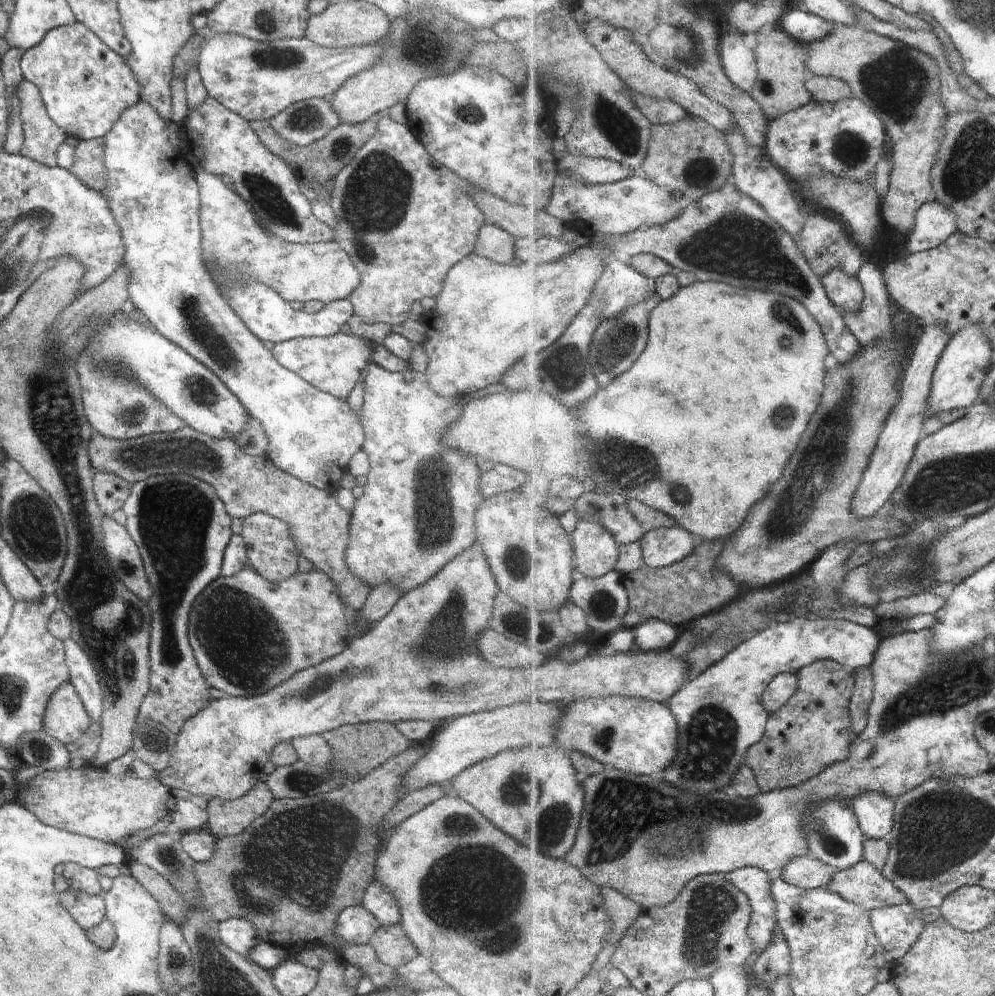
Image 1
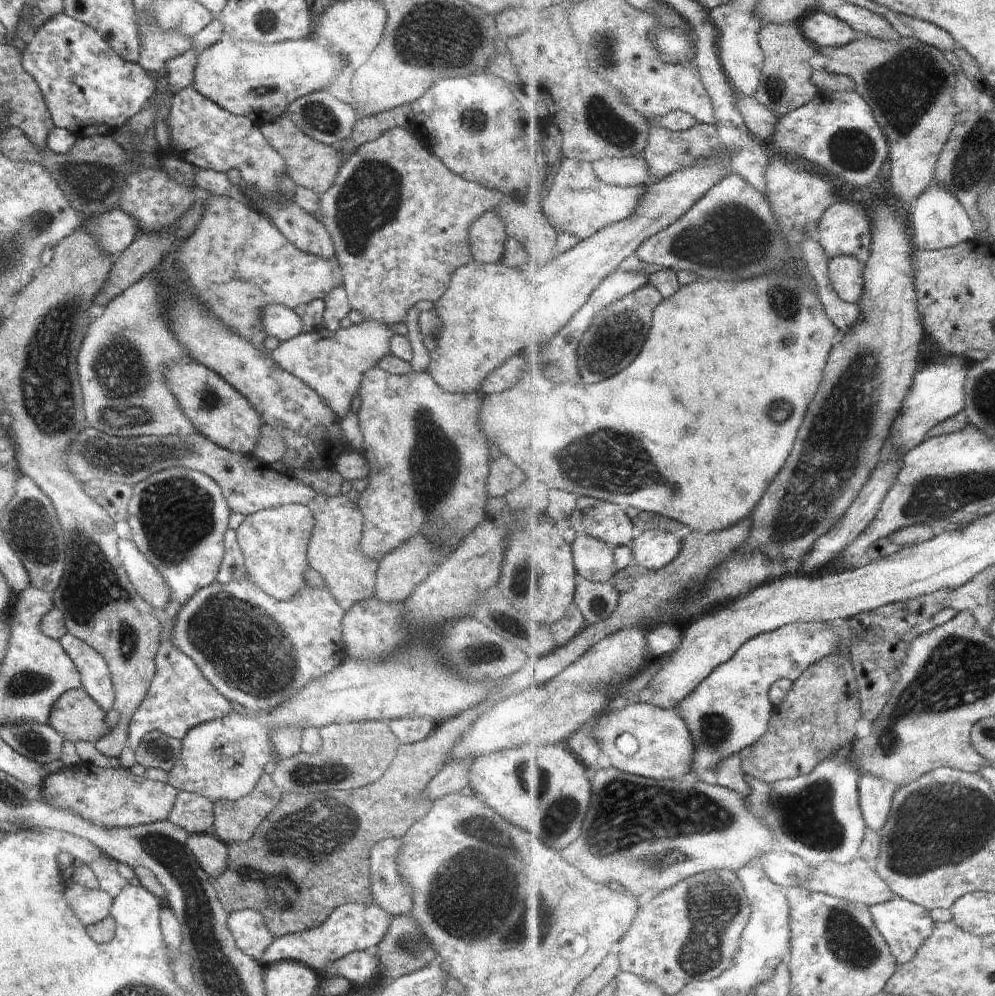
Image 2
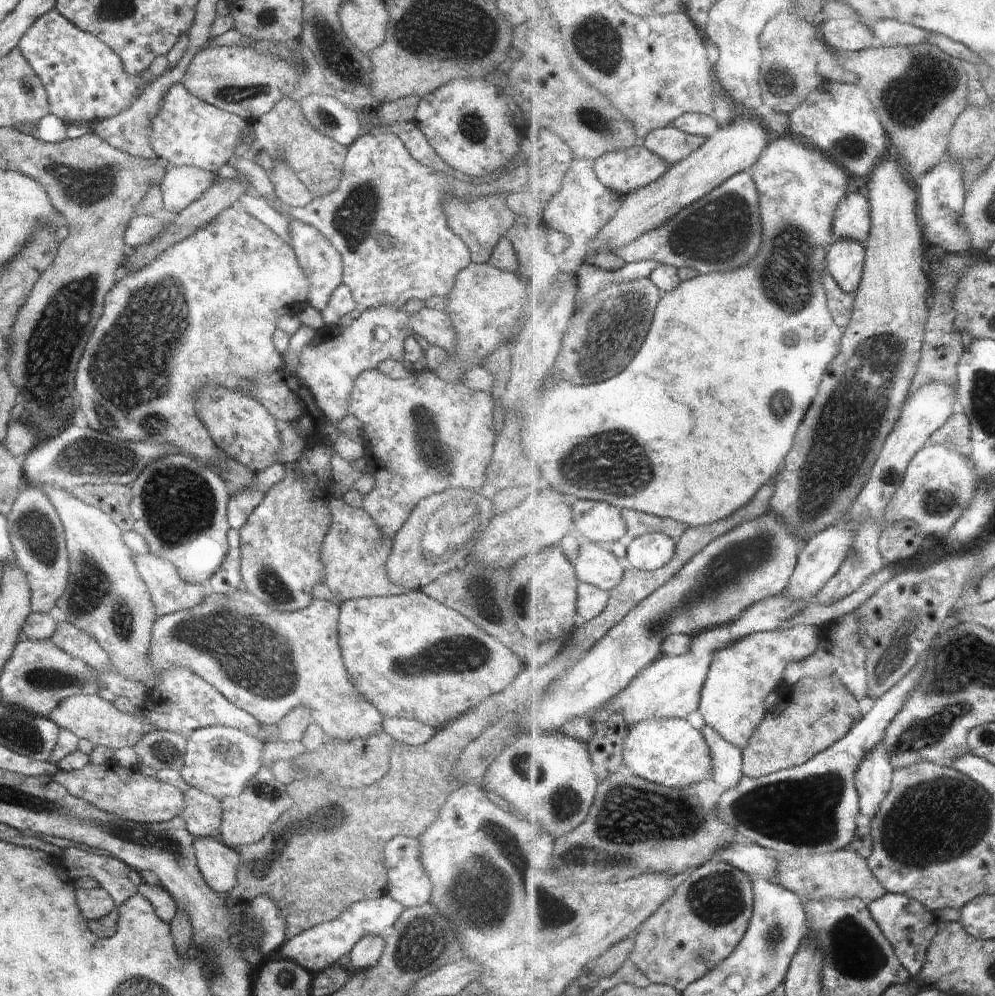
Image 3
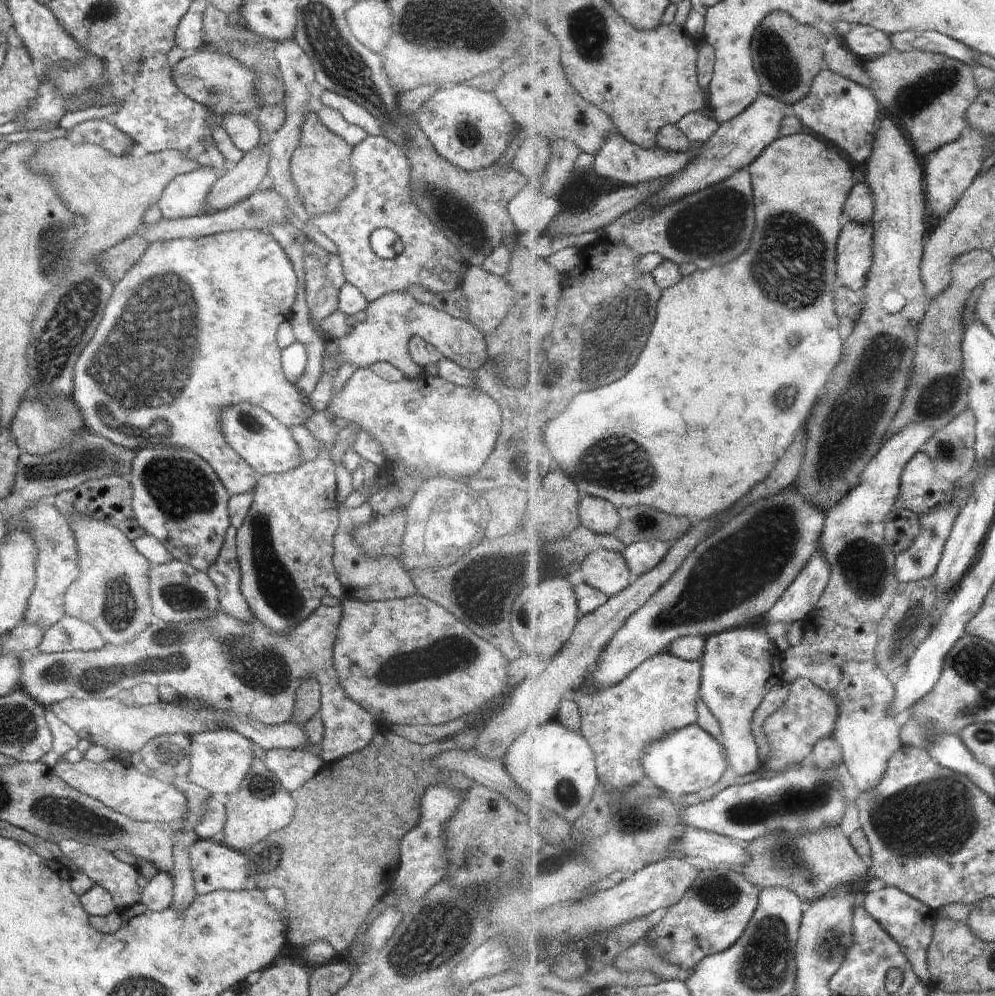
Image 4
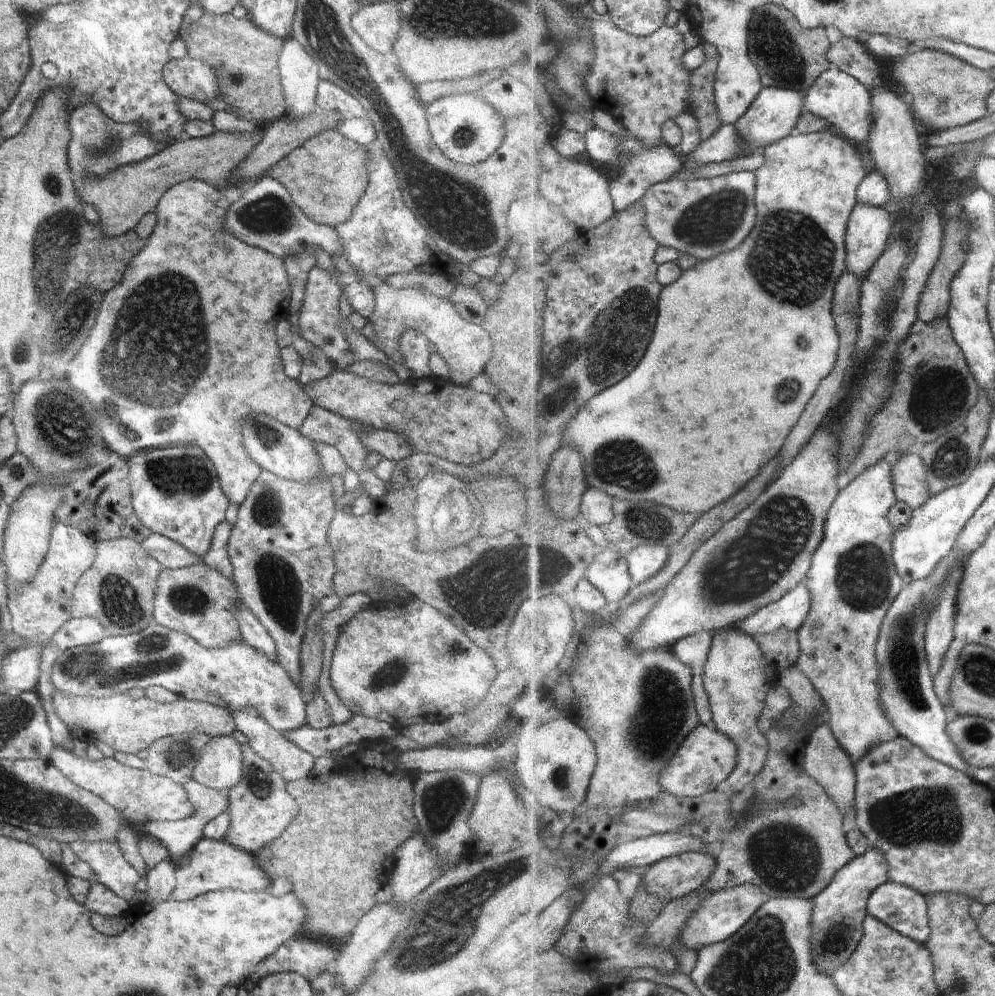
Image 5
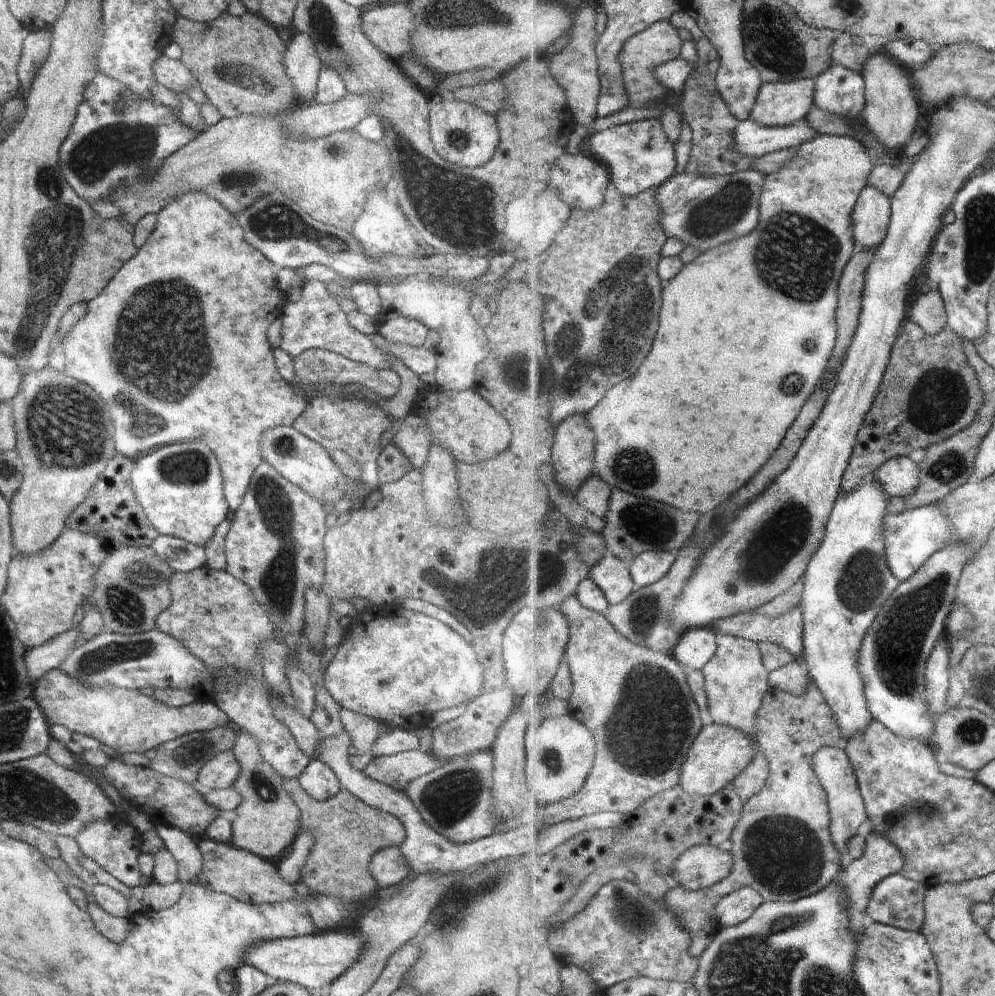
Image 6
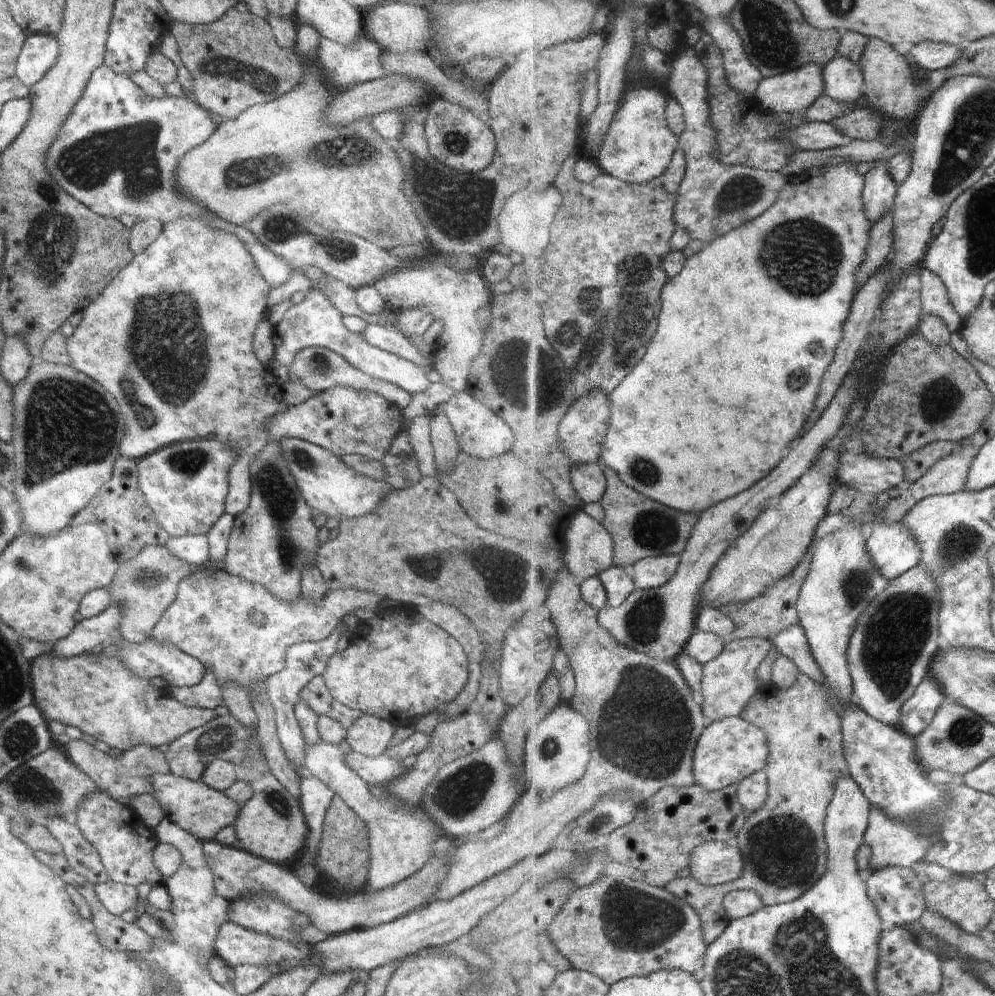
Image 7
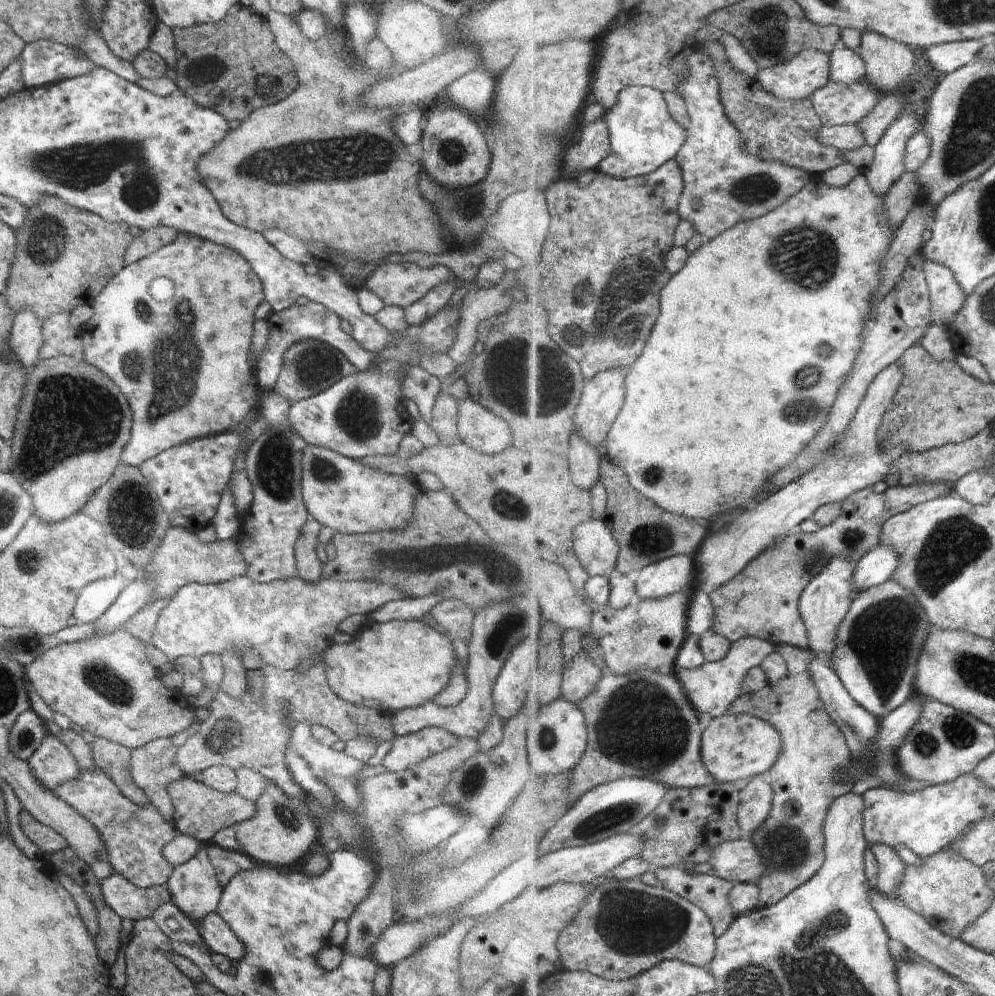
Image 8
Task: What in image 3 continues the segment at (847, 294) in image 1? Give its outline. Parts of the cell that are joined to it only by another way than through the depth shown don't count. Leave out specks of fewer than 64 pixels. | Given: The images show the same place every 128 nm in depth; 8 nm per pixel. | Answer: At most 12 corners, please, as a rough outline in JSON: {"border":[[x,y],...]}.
{"border":[[837,240],[831,275],[851,295],[861,287],[867,244]]}

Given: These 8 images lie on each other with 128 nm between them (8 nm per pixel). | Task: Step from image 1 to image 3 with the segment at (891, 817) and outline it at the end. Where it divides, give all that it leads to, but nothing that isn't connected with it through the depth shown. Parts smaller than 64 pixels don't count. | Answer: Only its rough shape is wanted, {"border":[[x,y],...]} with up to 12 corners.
{"border":[[888,750],[864,758],[856,782],[861,813],[878,816],[897,769]]}

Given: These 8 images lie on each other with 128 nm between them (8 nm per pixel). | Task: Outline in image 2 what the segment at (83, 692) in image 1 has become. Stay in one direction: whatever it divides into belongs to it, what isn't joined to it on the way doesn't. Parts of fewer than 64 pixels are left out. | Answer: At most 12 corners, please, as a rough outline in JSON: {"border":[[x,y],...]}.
{"border":[[68,632],[59,641],[82,689],[107,713],[115,694],[106,660]]}

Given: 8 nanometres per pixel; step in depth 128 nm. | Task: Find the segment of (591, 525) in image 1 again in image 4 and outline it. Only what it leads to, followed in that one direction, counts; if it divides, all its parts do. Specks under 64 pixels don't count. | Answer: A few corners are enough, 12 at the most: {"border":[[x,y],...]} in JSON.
{"border":[[602,547],[588,555],[585,583],[611,598],[635,580],[625,556]]}

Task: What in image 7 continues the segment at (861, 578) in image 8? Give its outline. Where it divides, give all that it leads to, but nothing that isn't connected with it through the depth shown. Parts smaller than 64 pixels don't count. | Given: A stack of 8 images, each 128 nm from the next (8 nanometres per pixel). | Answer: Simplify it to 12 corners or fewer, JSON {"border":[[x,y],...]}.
{"border":[[878,520],[866,548],[896,580],[922,562],[922,546],[902,524]]}

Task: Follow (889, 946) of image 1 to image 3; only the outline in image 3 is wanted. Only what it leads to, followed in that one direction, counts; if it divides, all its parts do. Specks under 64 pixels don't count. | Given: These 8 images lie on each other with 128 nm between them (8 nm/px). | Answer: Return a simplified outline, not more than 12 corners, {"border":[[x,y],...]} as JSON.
{"border":[[888,892],[869,903],[913,978],[924,979],[940,916]]}

